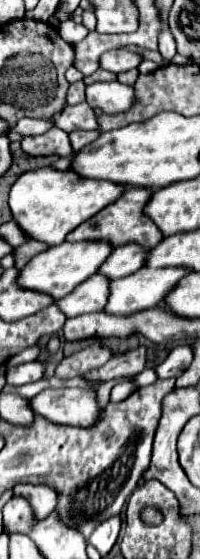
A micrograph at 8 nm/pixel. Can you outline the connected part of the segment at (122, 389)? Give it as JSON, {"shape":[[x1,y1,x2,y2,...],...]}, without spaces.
{"shape":[[119,381,113,389,111,389,111,401,123,401,125,397,129,397,129,393,133,393,135,383,131,381]]}

